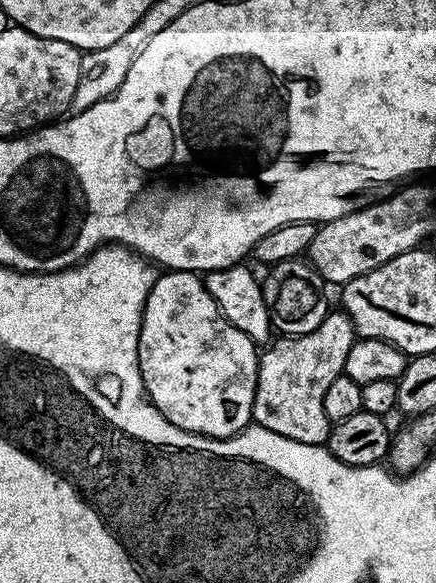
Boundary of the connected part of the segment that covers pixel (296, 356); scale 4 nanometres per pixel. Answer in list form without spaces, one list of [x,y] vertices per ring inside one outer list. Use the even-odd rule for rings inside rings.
[[[339,309],[329,310],[321,325],[311,333],[291,338],[276,338],[266,348],[268,351],[264,350],[259,357],[259,376],[255,382],[253,401],[254,422],[273,433],[281,433],[281,437],[286,439],[302,443],[326,444],[327,435],[333,424],[325,417],[325,389],[329,389],[329,384],[343,374],[345,357],[349,357],[349,349],[355,344],[356,338],[355,326],[351,324],[351,319]]]

